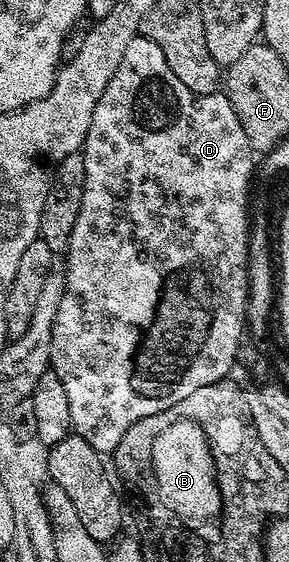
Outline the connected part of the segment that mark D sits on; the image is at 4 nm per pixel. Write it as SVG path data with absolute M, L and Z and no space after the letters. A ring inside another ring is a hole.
M139 35L139 36L136 36L136 37L134 37L134 38L133 38L133 39L132 39L132 43L128 43L128 47L127 47L127 49L125 49L125 51L124 51L124 59L120 59L120 67L116 67L116 75L112 75L112 79L111 79L111 80L110 80L110 82L108 82L108 87L104 87L104 95L100 95L100 103L96 103L96 111L92 111L92 124L91 124L91 125L90 125L90 126L89 126L89 127L88 127L88 135L87 135L87 136L86 136L86 138L85 138L85 139L84 139L84 143L83 143L83 144L82 144L82 148L81 148L81 150L80 150L80 152L81 152L81 154L82 154L82 158L83 158L83 159L84 159L84 195L83 195L83 196L82 196L82 198L81 198L81 199L80 199L80 215L76 215L76 227L72 227L72 235L71 235L71 236L70 236L70 242L69 242L69 243L68 243L68 247L67 247L67 248L66 248L66 249L65 249L65 251L64 251L64 258L65 258L65 257L66 257L66 265L65 265L65 264L64 264L64 272L65 272L65 275L66 275L66 290L65 290L65 291L64 291L64 293L63 293L63 295L62 295L62 298L61 298L61 299L60 299L60 305L59 305L59 306L58 306L58 307L56 307L56 321L55 321L55 322L54 322L54 323L52 323L52 351L51 351L51 352L50 352L50 369L51 369L51 370L52 370L52 372L54 372L54 374L56 374L56 375L57 375L57 377L58 377L58 378L59 378L59 379L60 379L60 383L64 383L64 392L66 392L66 393L67 393L67 394L68 394L68 408L69 408L69 411L70 411L70 414L72 414L72 430L73 430L73 432L74 432L74 433L75 433L75 434L78 434L78 435L79 435L79 436L81 436L81 437L83 437L83 439L85 439L85 440L86 440L86 441L87 441L87 442L88 442L88 443L90 443L90 444L91 444L91 445L92 445L92 447L93 447L93 448L94 448L94 449L95 449L95 451L97 451L97 452L98 452L98 453L100 453L100 454L101 454L101 455L110 455L110 454L113 454L113 452L114 452L114 448L115 448L115 447L116 447L116 443L120 443L120 439L121 439L121 438L122 438L122 437L123 437L123 436L124 436L124 431L128 431L128 427L132 427L132 423L136 423L136 419L148 419L148 415L156 415L156 414L157 414L157 413L170 413L170 412L171 412L171 410L173 410L173 407L174 407L174 405L175 405L175 404L176 404L176 403L180 403L180 401L181 401L181 400L182 400L182 399L185 399L185 398L187 398L187 396L188 396L188 395L189 395L189 394L191 394L191 393L192 393L192 391L196 391L196 390L197 390L197 389L198 389L198 388L200 388L200 387L203 387L203 386L207 386L207 385L208 385L208 383L216 383L216 382L217 382L217 381L221 381L221 380L223 380L223 379L226 379L226 378L229 378L229 377L230 377L230 376L231 376L231 373L230 373L230 368L232 368L232 369L234 369L234 368L235 368L235 365L236 365L236 364L235 364L235 361L236 361L236 359L237 359L237 347L238 347L238 345L239 345L239 344L241 344L241 343L242 343L242 342L243 342L243 341L244 341L244 330L245 330L245 329L246 329L246 328L247 328L247 322L246 322L246 299L247 299L247 293L248 293L248 291L249 291L249 276L248 276L248 275L247 275L247 273L246 273L246 260L247 260L247 257L248 257L248 255L249 255L249 241L250 241L250 233L251 233L251 222L250 222L250 221L249 221L249 220L248 220L248 206L249 206L249 205L250 205L250 204L251 204L251 201L252 201L252 194L251 194L251 195L250 195L250 176L252 176L252 175L253 175L253 173L254 173L254 157L255 157L255 158L256 158L256 153L255 153L255 150L253 150L253 149L251 149L251 147L250 147L250 144L249 144L249 143L248 143L248 135L244 135L244 127L240 127L240 119L239 119L239 118L238 118L238 116L237 116L237 115L236 115L236 111L235 111L235 110L234 110L234 108L233 108L233 107L232 107L232 103L231 103L231 102L230 102L230 98L229 98L229 96L227 96L227 94L226 94L226 93L225 93L225 92L222 92L222 91L219 91L219 92L216 92L216 93L193 93L193 92L192 92L192 91L188 91L188 87L184 87L184 83L180 83L180 79L176 79L176 75L172 75L172 67L168 67L168 63L167 63L167 62L166 62L166 60L165 60L165 59L164 59L164 51L160 51L160 47L156 47L156 43L152 43L152 39L148 39L148 38L147 38L147 37L144 37L144 36L141 36L141 35ZM166 243L178 243L178 245L182 245L182 247L176 247L176 249L182 249L182 251L178 251L178 253L176 253L176 251L170 251L170 255L168 255L168 257L170 257L170 261L168 261L168 259L164 259L164 251L162 251L162 253L160 253L160 249L164 249L164 247L162 247L162 245L166 245ZM176 257L178 257L178 261L180 261L180 259L182 259L182 315L178 315L178 317L182 317L182 319L170 319L170 317L168 317L168 313L166 313L166 309L164 309L164 311L162 311L162 309L160 309L160 315L154 315L154 317L156 317L156 319L152 319L152 307L154 307L154 303L156 303L156 291L158 291L158 285L160 285L160 275L164 275L164 273L162 273L162 269L164 269L164 267L170 267L170 263L172 263L172 265L176 265Z

